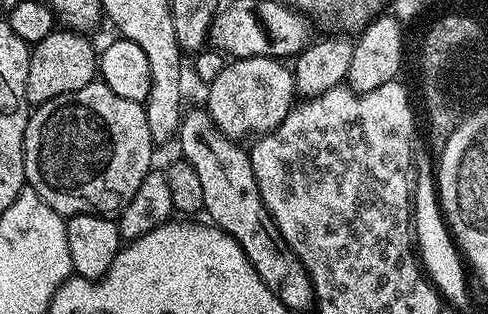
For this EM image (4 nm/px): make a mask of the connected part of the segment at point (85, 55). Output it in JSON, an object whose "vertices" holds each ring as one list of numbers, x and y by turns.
{"vertices":[[65,27,55,28,40,43,30,50,28,63,28,83,26,84,26,100,37,107,56,99,60,95,68,95,72,91,80,91,80,87,90,84,98,73,99,50,89,41,87,34]]}

